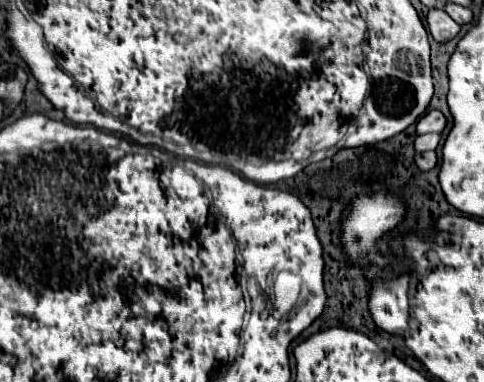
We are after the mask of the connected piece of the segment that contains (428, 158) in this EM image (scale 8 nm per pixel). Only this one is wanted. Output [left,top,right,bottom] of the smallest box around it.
[415,152,437,170]

